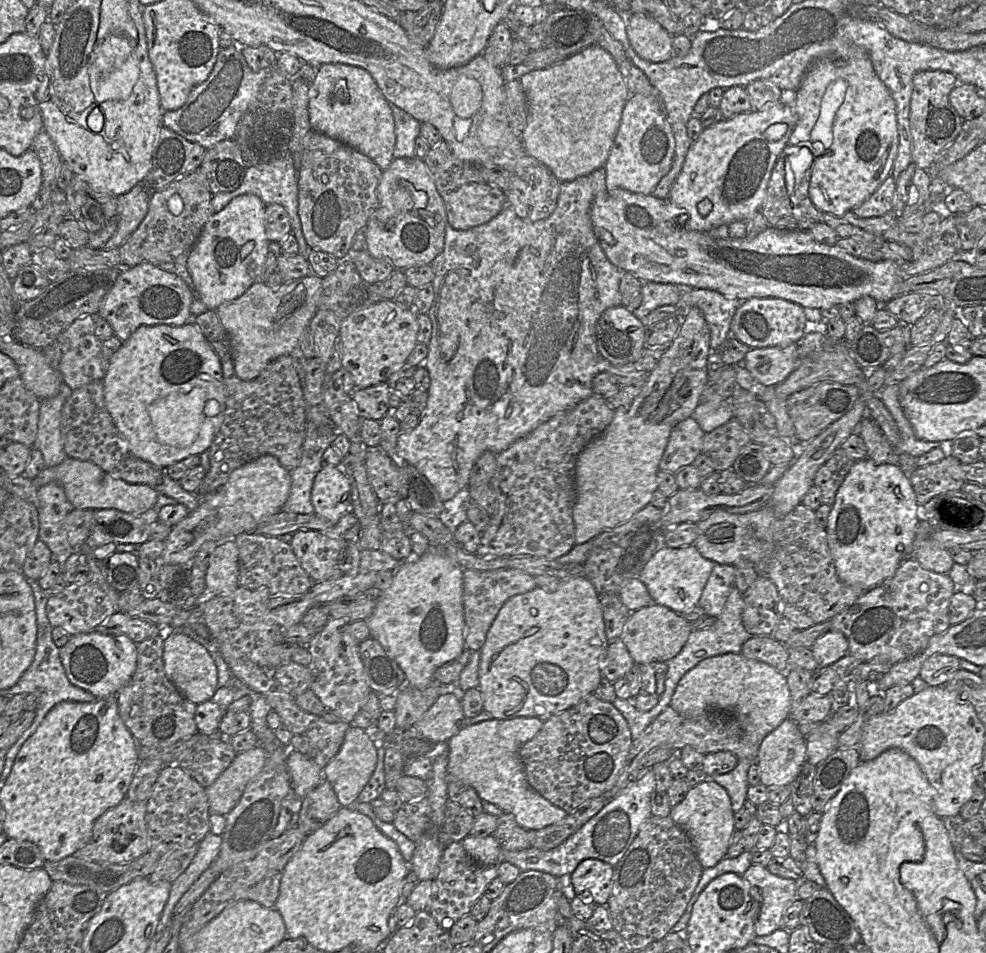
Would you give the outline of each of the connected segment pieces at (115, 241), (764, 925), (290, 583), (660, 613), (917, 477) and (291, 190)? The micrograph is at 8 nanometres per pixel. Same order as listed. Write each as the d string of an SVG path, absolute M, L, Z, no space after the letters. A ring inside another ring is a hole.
M135 185L129 192L117 197L117 229L105 245L106 249L119 248L138 228L147 214L150 194Z
M751 864L742 875L749 894L757 902L754 931L757 936L769 935L782 927L787 907L797 898L794 879L772 874L767 867Z
M242 533L235 537L238 548L240 587L250 590L268 588L274 594L298 595L306 593L313 581L301 567L290 543L277 537L263 536L257 533Z
M654 603L630 613L620 639L634 663L641 665L652 662L667 662L672 659L681 651L691 632L691 623L686 621L682 614Z
M947 455L938 462L916 468L909 481L920 506L951 490L961 490L966 482L958 459Z
M284 153L280 157L271 159L268 162L249 166L246 169L241 185L235 191L213 194L211 204L214 212L217 213L221 211L232 199L243 194L256 195L265 203L265 205L280 204L285 208L291 222L291 233L293 233L299 245L299 254L307 259L312 249L306 243L298 215L297 172L291 153Z

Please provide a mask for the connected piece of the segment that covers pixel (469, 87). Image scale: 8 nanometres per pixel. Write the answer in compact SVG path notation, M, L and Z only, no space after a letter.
M460 76L453 85L450 102L456 116L461 119L472 119L480 108L482 90L473 78Z

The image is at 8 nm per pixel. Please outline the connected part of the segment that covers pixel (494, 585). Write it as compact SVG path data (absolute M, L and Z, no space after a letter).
M518 569L479 571L463 570L463 608L465 618L465 647L480 652L488 630L503 604L512 596L536 588L534 576Z

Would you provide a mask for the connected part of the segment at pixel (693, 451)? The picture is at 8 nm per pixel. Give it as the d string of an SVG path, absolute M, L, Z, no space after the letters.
M693 417L679 422L671 431L659 470L675 475L683 467L694 464L702 453L704 436Z

